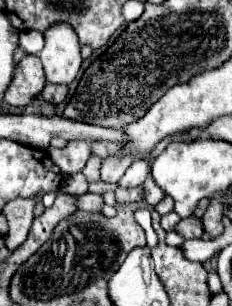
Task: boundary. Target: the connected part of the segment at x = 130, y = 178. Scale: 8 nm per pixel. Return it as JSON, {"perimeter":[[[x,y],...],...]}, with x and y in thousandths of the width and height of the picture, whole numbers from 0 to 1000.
{"perimeter":[[[586,523],[586,529],[543,556],[543,569],[534,569],[526,588],[509,595],[509,608],[526,608],[526,614],[603,608],[603,601],[621,601],[621,588],[638,582],[638,569],[647,569],[638,529],[629,529],[629,523]]]}

